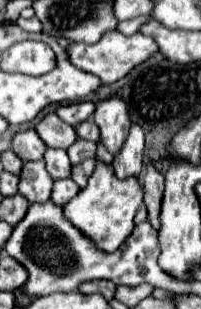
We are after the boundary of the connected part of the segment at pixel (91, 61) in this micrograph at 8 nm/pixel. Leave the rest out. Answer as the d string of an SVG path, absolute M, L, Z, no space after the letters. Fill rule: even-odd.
M109 31L101 37L99 43L95 45L85 45L85 43L69 43L67 45L67 55L69 61L81 69L87 71L95 77L101 79L101 83L115 83L121 77L125 77L133 67L137 67L139 63L143 63L145 59L149 59L153 53L157 53L157 43L151 37L145 37L141 33L135 33L131 37L121 35L119 31Z

